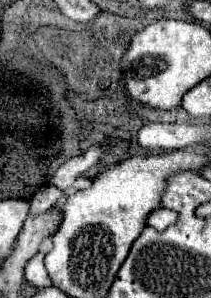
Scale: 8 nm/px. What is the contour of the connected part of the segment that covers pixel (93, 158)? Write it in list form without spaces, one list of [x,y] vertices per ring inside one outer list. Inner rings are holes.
[[[92,145],[86,153],[78,155],[78,157],[72,157],[68,161],[64,161],[52,175],[52,185],[58,187],[58,189],[70,189],[74,185],[74,181],[86,173],[90,167],[94,167],[102,155],[102,145]]]

